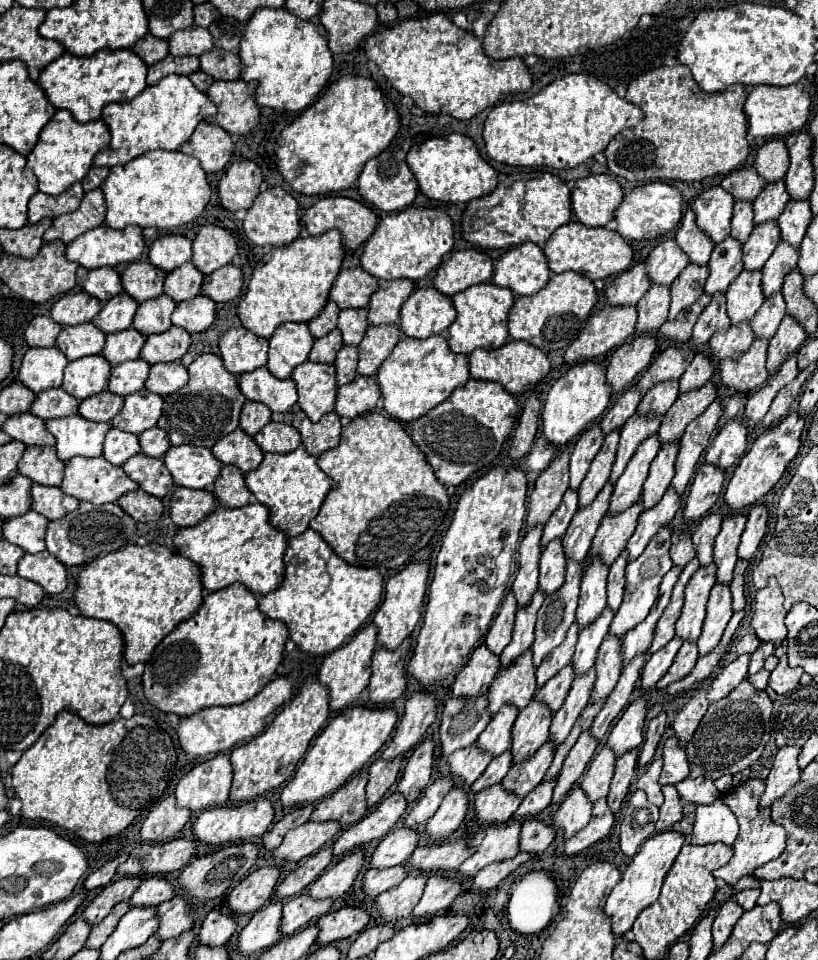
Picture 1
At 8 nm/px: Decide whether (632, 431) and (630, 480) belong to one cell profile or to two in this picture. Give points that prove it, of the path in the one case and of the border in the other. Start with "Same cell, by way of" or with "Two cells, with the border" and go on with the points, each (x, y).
Two cells, with the border (614, 485), (625, 471), (629, 460), (637, 451), (639, 444), (642, 444), (643, 440), (646, 440), (649, 436), (658, 433)

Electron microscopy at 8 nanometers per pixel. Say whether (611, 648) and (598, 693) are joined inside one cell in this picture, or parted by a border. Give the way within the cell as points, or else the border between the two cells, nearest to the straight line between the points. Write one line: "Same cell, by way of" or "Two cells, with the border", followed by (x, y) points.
Same cell, by way of (604, 670)

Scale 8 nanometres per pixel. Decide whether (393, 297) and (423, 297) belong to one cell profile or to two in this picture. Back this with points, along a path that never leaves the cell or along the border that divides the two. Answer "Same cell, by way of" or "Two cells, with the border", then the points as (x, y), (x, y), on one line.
Two cells, with the border (398, 325), (401, 306), (403, 306), (404, 301), (407, 300), (407, 298), (416, 289)

